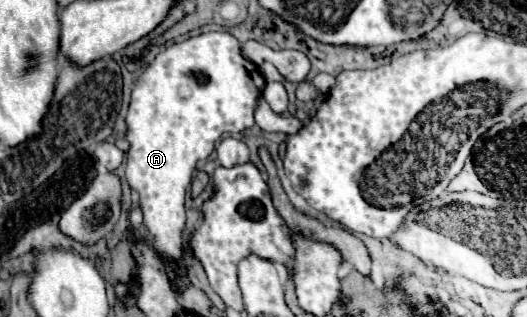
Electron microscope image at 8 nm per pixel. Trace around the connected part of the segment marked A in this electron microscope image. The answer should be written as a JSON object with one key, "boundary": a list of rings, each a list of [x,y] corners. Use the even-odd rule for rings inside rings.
{"boundary":[[[209,31],[197,37],[189,37],[187,41],[173,43],[165,47],[155,61],[137,77],[135,87],[131,91],[131,103],[127,109],[127,133],[125,139],[131,143],[127,153],[127,181],[131,189],[139,193],[139,203],[145,215],[145,227],[153,235],[155,247],[163,255],[163,259],[181,259],[181,231],[185,227],[185,191],[191,185],[193,171],[197,161],[207,159],[215,141],[225,133],[241,133],[255,125],[253,113],[257,101],[265,89],[265,77],[259,67],[247,61],[241,55],[239,41],[223,31]],[[247,67],[255,67],[255,77]]]}

